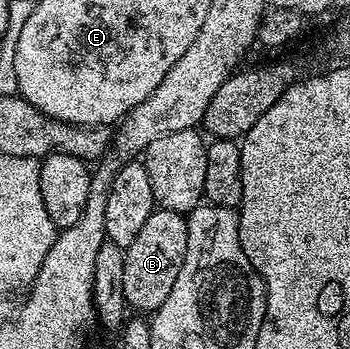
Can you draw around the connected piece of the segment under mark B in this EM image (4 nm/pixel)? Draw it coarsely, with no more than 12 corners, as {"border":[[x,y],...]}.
{"border":[[155,207],[124,249],[124,298],[164,306],[188,250],[186,216]]}

